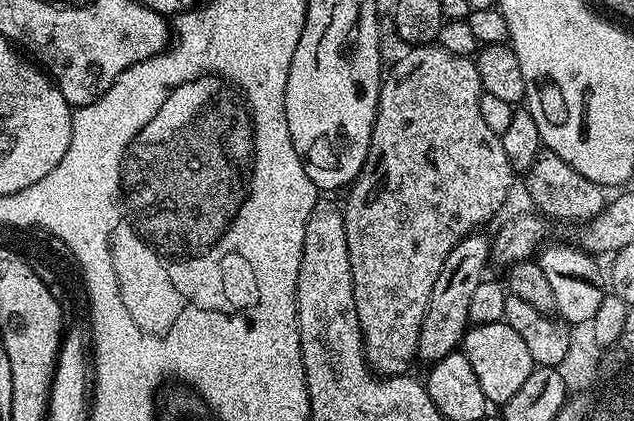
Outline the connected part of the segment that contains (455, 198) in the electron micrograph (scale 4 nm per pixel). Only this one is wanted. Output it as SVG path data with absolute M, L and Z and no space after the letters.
M412 45L407 48L408 51L392 68L387 68L386 74L383 76L380 84L380 100L378 101L378 109L376 110L376 120L374 121L374 129L370 137L370 149L366 153L366 161L362 165L362 169L358 173L358 177L347 188L348 200L342 203L342 210L344 213L344 224L346 225L346 249L350 253L350 277L352 278L352 288L354 289L354 309L358 309L358 325L362 329L362 337L364 338L364 356L368 362L368 366L372 368L375 374L381 377L390 375L407 375L409 374L412 361L417 360L416 350L418 349L418 337L422 333L422 321L426 317L426 305L430 301L430 289L434 289L434 281L438 281L438 273L442 273L442 265L446 265L446 257L450 253L450 249L454 249L454 245L458 245L460 239L465 239L466 236L473 234L477 229L483 225L487 219L492 219L500 211L500 206L508 199L508 194L512 191L512 178L514 172L510 161L506 157L506 149L502 149L502 141L500 136L494 133L494 129L486 126L486 121L482 118L482 109L480 108L480 97L482 88L480 86L480 78L478 77L478 69L475 62L466 56L456 56L454 53L448 52L439 45Z

